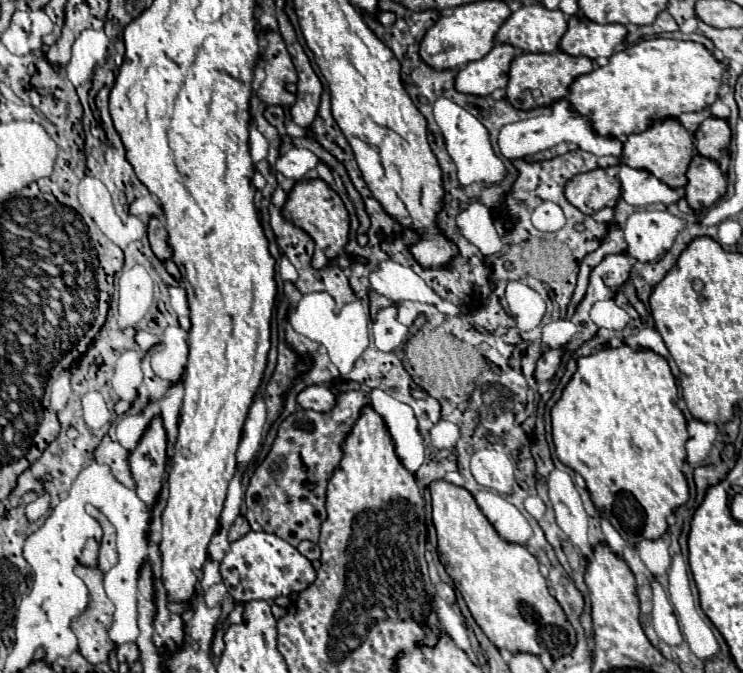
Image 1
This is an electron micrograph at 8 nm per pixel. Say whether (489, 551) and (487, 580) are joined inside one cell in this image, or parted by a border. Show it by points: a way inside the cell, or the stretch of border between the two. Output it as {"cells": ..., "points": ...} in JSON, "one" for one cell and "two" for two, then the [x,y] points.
{"cells":"one","points":[[488,564]]}

